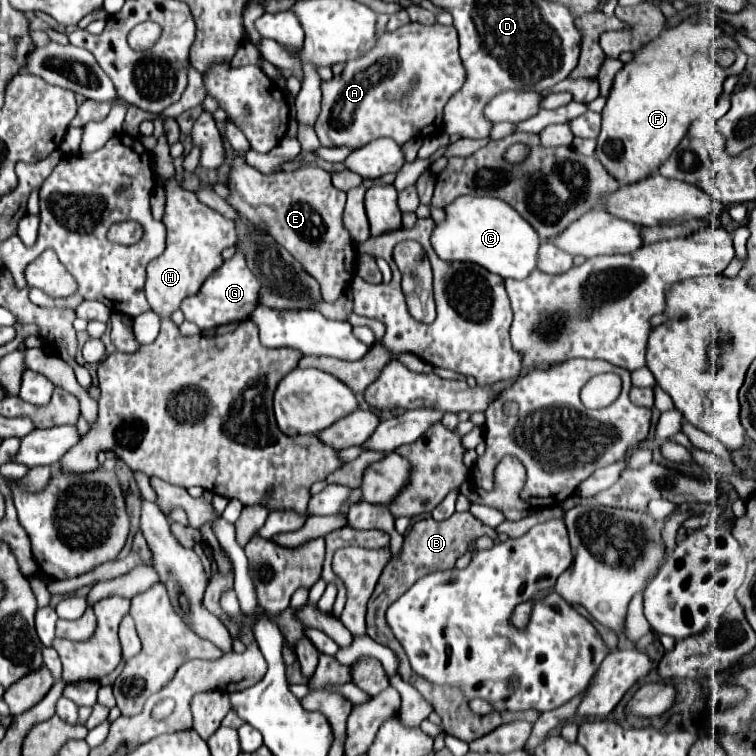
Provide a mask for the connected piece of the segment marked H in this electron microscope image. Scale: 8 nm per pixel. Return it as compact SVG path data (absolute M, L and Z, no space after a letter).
M174 177L158 181L158 187L166 193L166 209L162 223L166 225L166 251L148 263L146 299L154 313L172 315L180 309L182 299L200 291L202 283L222 265L222 249L236 243L234 223L222 213L206 207L196 199L192 191L186 191Z

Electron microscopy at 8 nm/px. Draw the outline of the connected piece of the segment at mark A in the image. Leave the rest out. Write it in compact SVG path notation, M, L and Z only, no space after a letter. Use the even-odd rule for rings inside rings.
M408 23L392 33L384 33L378 41L378 45L366 53L364 57L352 59L346 63L344 71L336 75L332 81L322 83L322 111L316 119L316 135L324 147L338 147L348 145L352 149L364 147L368 141L390 137L398 145L404 145L408 139L422 139L442 129L442 109L448 103L448 99L462 89L466 81L466 69L458 55L458 35L454 27L444 25L420 25L420 23ZM418 75L420 81L412 89L412 93L402 103L388 103L384 99L386 91L392 93L404 93L410 89L412 77Z

